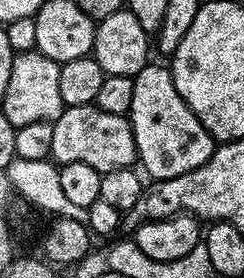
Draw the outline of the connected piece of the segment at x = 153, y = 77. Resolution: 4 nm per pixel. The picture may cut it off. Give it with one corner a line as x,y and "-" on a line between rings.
147,64
139,74
134,75
132,108
128,117
136,140
141,169
147,175
150,173
151,179
157,180
184,176
184,172
200,168
200,164
207,162
214,154
216,143
214,137
204,128
204,124
200,124
196,112
192,112
188,104
184,104
184,96
176,92
169,65
154,65

